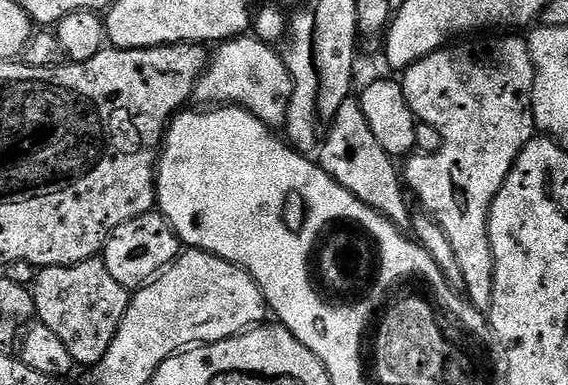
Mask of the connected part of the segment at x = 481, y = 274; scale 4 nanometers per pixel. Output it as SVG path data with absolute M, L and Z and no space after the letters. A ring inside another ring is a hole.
M506 35L503 41L490 41L486 45L486 49L490 53L469 53L466 49L454 49L455 47L447 47L438 49L432 55L428 55L424 60L416 65L410 66L401 74L400 84L404 91L404 99L408 99L408 107L412 107L415 118L420 119L421 124L436 127L436 131L440 131L442 136L442 149L439 153L429 155L418 155L413 159L407 160L404 165L404 185L407 190L423 205L425 212L430 215L439 215L440 224L450 237L450 242L454 244L456 251L456 259L460 259L460 271L464 271L464 283L466 284L465 296L470 304L483 311L489 310L492 303L492 283L494 282L494 256L492 255L492 247L490 246L490 208L496 199L496 195L500 191L500 187L504 183L504 179L508 179L508 175L512 171L512 167L516 163L516 159L520 155L520 151L529 141L534 140L536 136L536 126L534 124L534 108L532 107L532 95L534 94L534 61L530 57L530 45L522 42L518 35Z

